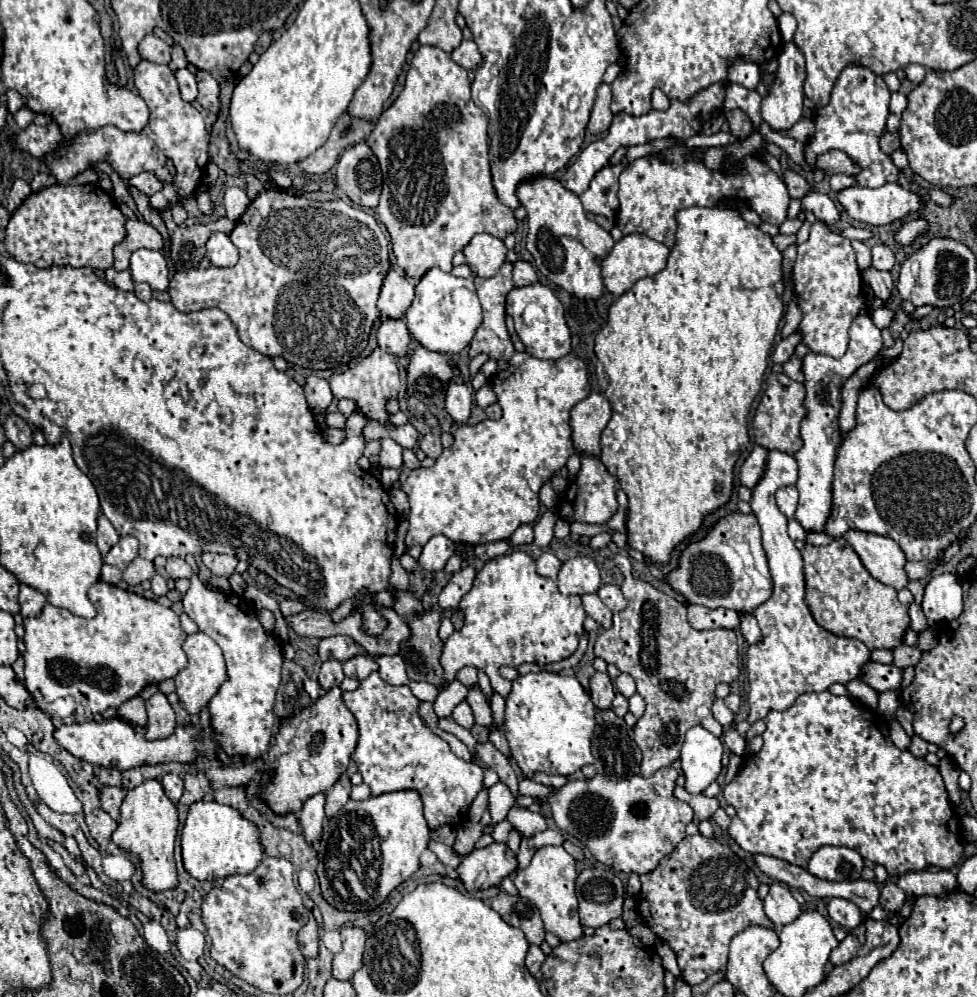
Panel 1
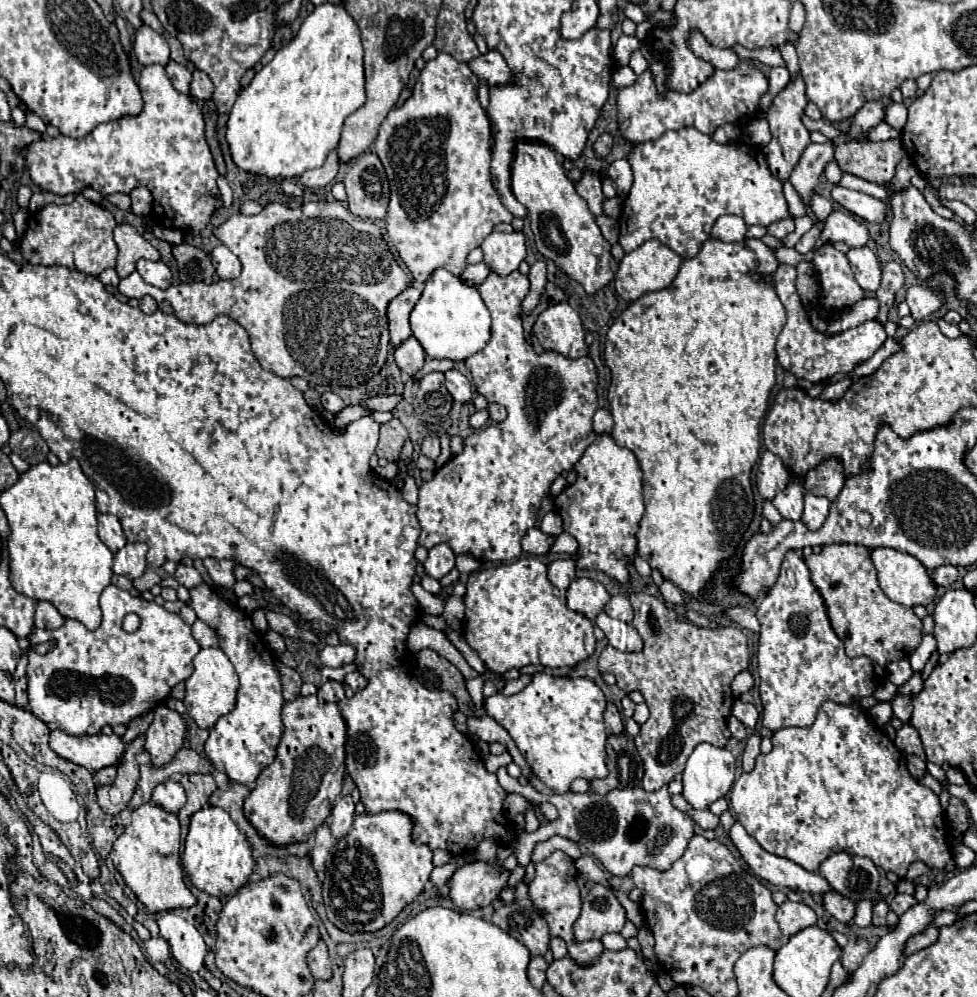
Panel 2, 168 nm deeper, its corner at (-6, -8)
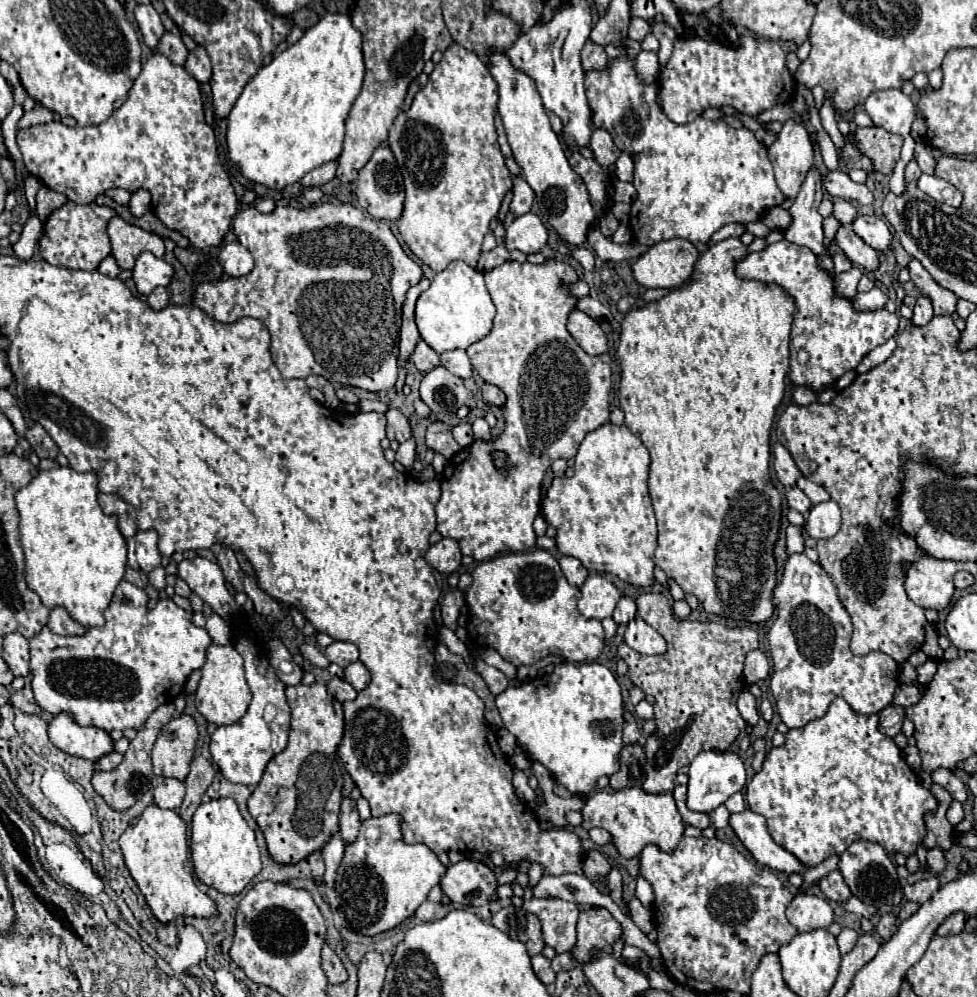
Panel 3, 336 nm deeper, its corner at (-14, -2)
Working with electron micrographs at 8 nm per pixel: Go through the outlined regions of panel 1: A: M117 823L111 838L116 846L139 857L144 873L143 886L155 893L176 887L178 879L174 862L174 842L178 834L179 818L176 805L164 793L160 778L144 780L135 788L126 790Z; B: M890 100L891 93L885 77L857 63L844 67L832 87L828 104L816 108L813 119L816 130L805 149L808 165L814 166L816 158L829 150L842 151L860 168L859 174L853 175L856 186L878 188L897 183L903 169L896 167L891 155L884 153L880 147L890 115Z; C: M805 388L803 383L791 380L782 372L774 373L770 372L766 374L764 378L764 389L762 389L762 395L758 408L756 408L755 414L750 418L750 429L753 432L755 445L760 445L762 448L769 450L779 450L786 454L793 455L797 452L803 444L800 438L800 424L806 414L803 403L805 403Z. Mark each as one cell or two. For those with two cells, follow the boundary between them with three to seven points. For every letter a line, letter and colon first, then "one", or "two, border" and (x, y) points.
A: one
B: one
C: one

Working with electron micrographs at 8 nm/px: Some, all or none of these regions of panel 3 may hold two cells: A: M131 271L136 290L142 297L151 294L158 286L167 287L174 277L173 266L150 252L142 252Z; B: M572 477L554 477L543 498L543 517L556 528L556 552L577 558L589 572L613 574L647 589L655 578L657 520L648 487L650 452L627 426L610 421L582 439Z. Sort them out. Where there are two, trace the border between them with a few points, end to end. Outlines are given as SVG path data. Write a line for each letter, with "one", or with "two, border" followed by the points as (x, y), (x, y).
A: one
B: one

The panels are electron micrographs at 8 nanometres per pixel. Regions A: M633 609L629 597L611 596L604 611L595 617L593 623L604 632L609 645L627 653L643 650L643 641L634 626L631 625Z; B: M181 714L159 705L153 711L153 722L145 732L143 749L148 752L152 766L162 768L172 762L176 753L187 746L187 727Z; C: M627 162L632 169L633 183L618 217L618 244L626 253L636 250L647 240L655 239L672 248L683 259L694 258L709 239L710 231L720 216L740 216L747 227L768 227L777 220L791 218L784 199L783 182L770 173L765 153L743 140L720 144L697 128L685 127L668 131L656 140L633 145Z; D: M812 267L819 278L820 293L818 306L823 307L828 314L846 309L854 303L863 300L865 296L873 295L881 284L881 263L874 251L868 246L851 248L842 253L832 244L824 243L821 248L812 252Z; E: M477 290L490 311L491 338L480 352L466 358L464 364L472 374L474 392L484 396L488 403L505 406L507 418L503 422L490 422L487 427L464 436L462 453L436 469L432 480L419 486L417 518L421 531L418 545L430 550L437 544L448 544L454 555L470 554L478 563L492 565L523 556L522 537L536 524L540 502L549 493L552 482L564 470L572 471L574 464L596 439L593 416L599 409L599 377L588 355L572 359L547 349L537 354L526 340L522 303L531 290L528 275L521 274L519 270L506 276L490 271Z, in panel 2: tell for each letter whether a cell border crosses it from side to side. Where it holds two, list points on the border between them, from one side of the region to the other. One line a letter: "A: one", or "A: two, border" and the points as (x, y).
A: two, border (603, 611), (611, 617), (616, 617), (630, 623)
B: one
C: one
D: two, border (845, 253), (855, 280), (866, 294)
E: one

